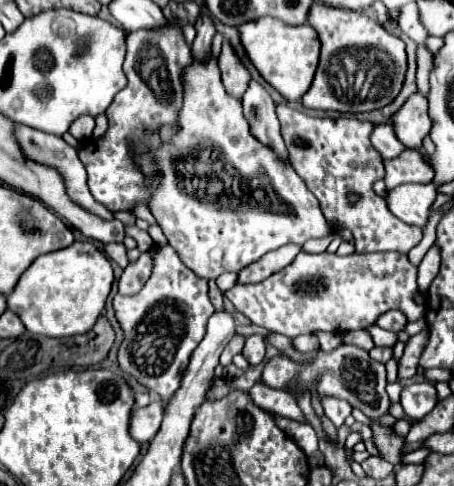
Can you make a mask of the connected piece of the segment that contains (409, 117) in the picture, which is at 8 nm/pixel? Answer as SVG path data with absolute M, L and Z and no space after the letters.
M419 92L413 94L405 106L393 116L395 134L407 148L421 148L423 138L431 130L431 118L427 114L427 98Z

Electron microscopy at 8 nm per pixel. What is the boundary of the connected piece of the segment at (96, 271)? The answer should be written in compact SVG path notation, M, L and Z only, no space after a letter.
M75 242L69 248L49 252L45 256L35 258L33 264L23 272L15 290L7 296L7 306L9 306L9 310L19 314L19 318L23 320L23 324L29 332L45 334L45 336L53 336L53 338L85 334L85 332L89 332L89 328L93 328L93 324L101 316L107 296L111 292L111 284L113 284L113 268L111 268L109 260L97 250L97 246L93 242Z

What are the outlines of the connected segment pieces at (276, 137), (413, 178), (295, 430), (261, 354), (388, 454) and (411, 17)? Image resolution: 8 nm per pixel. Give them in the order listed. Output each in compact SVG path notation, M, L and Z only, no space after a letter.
M251 80L247 92L243 94L243 112L253 136L275 150L279 158L289 160L285 142L279 132L279 120L275 116L275 102L257 80Z
M405 150L399 158L385 160L387 190L401 184L427 184L433 180L433 168L427 166L417 150Z
M277 416L275 418L279 428L283 432L287 432L287 436L297 442L297 446L301 446L301 450L311 456L317 448L317 436L315 436L315 430L309 426L309 424L301 424L301 422L295 422L295 420L287 420L287 418L281 418Z
M251 334L245 338L243 356L249 360L249 364L259 364L265 358L265 338L261 334Z
M373 424L373 438L377 448L381 450L383 458L391 464L399 464L401 460L401 448L403 448L403 438L395 436L391 428L383 428L379 424Z
M415 4L401 6L399 26L401 26L401 30L403 30L409 38L417 40L419 44L423 44L423 42L425 42L427 32L425 32L425 28L423 28L423 26L421 26L421 22L419 22L419 14L417 14L417 6L415 6Z

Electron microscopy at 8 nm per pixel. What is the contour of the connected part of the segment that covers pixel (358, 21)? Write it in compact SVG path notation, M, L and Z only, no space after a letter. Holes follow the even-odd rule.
M315 2L311 6L309 24L319 34L321 60L315 80L301 100L305 108L337 112L371 112L391 104L397 98L407 72L405 44L399 36L389 34L379 22L365 14L325 6L321 2ZM345 54L353 54L353 60L347 60ZM355 68L363 68L367 70L367 74L363 76L363 82L347 84L349 78L355 78Z

